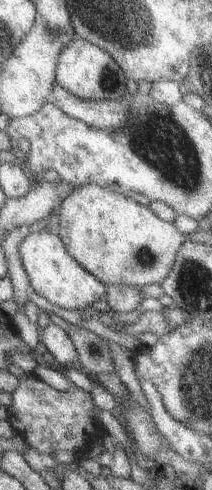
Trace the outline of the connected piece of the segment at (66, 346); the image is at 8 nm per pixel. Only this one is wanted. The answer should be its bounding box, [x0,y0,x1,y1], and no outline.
[39,323,77,366]

